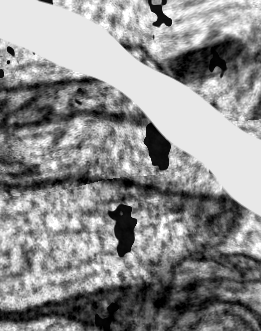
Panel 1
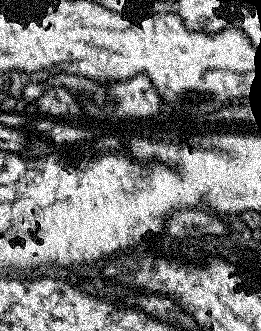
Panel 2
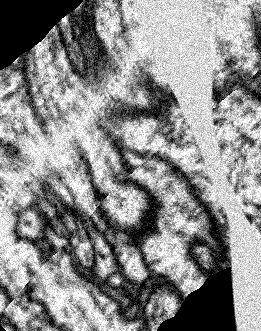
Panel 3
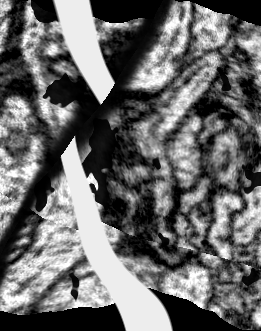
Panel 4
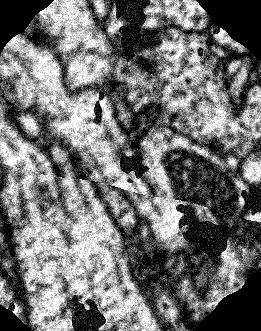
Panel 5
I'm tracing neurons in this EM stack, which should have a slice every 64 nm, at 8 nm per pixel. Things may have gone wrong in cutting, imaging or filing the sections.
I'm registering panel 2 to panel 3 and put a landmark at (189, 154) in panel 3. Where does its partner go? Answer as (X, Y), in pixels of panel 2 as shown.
(81, 185)

